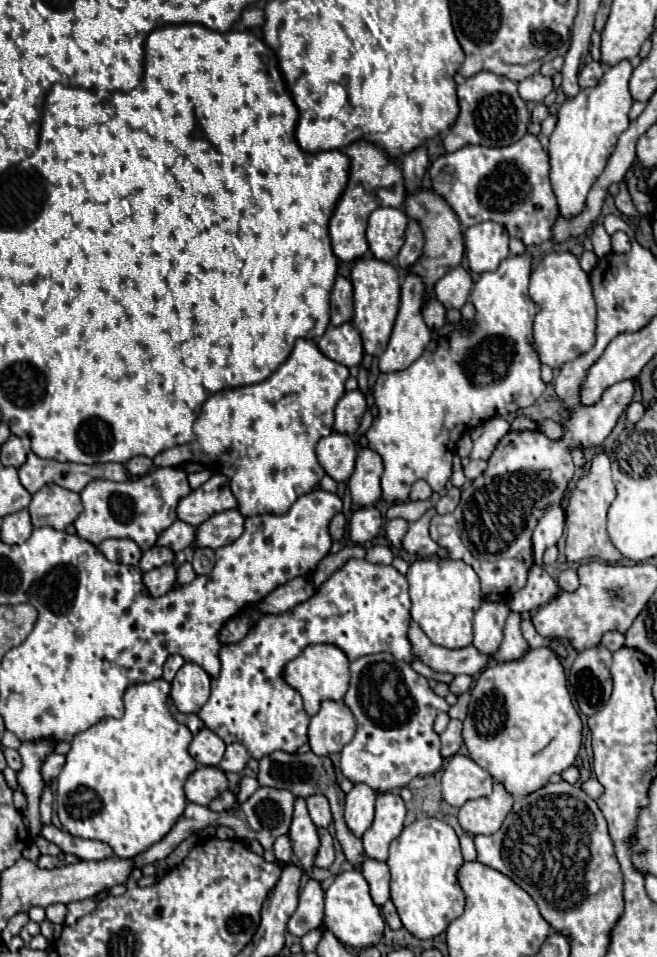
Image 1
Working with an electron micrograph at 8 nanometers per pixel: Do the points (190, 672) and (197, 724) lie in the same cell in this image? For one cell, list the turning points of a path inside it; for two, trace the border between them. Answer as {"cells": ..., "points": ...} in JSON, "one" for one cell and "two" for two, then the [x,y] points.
{"cells":"two","points":[[170,698],[172,699],[172,704],[179,711],[181,711],[181,713],[198,714]]}

